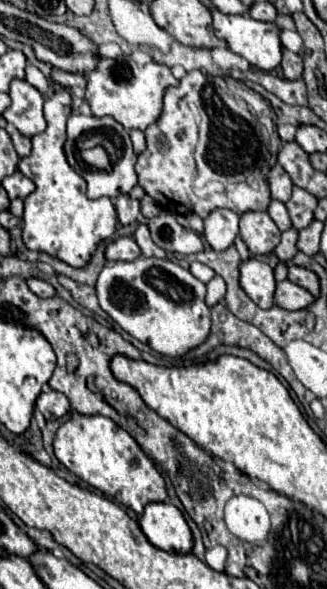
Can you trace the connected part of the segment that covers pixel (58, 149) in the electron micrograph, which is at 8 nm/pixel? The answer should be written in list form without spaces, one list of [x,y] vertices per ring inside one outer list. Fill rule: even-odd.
[[[56,92],[44,102],[44,116],[48,128],[44,134],[32,138],[32,154],[22,158],[18,170],[32,178],[36,190],[24,198],[24,244],[28,250],[46,252],[72,268],[86,268],[94,248],[110,238],[118,226],[118,212],[108,198],[88,200],[86,180],[78,176],[66,162],[64,140],[66,140],[66,120],[72,114],[70,94]]]

